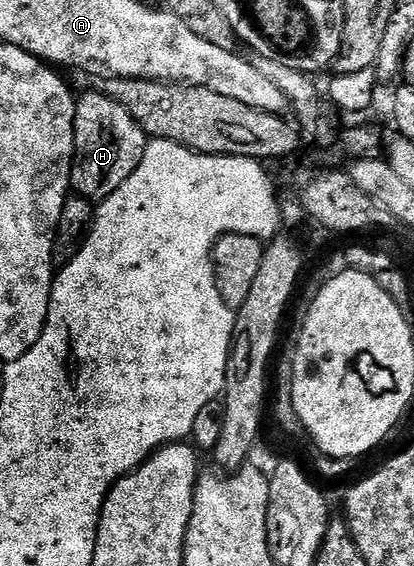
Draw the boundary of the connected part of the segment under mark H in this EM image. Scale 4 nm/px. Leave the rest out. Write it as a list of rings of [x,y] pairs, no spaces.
[[[101,89],[90,90],[86,95],[79,97],[74,103],[76,116],[74,117],[74,167],[70,177],[70,185],[75,195],[88,198],[91,200],[101,200],[112,196],[136,168],[144,160],[144,152],[148,135],[142,129],[141,124],[135,120],[128,112],[126,106],[122,106],[116,100],[112,100]]]

